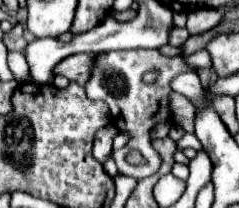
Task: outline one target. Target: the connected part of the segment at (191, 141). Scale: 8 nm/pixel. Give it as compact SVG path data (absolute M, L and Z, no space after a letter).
M186 133L179 141L176 142L176 144L178 150L193 148L195 150L202 151L202 145L194 133Z

